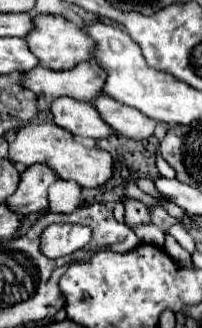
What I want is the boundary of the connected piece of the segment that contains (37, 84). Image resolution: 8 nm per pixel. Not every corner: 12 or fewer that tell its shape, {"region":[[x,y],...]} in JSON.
{"region":[[96,62],[54,72],[36,66],[22,86],[36,96],[102,96],[106,72]]}

